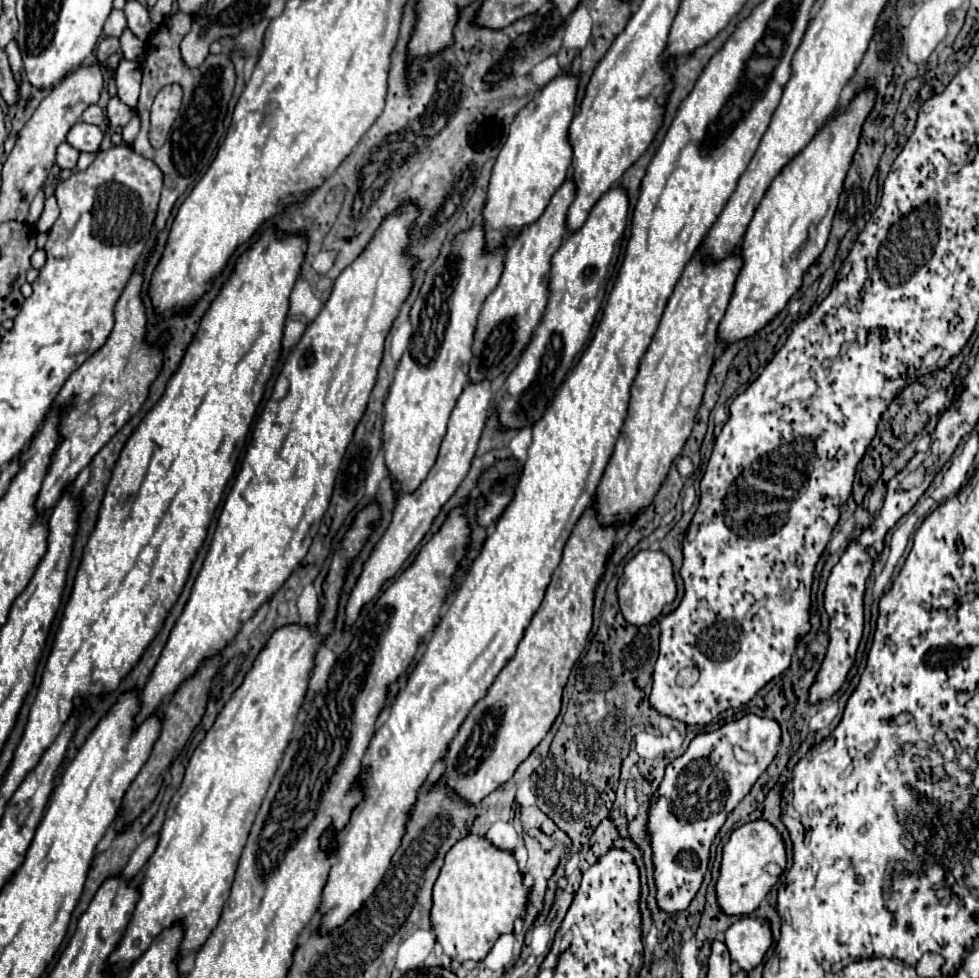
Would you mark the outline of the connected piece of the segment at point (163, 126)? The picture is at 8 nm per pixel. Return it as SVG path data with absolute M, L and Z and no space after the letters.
M165 85L155 101L153 101L153 107L151 107L151 129L149 129L149 141L155 149L159 149L167 135L169 135L169 129L179 113L179 107L181 107L181 97L183 97L183 91L179 85Z

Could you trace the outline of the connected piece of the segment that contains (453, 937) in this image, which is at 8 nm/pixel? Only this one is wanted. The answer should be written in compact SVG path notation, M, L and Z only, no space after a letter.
M467 835L457 841L449 855L441 875L433 885L431 927L443 953L453 961L483 961L493 943L503 933L513 933L513 923L521 915L521 907L527 905L529 889L523 887L523 875L517 869L513 853L501 851L485 837Z

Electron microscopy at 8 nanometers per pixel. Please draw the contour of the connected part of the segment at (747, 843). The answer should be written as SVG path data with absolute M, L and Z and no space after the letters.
M759 819L759 821L745 823L741 827L733 829L729 841L723 845L719 879L717 879L717 885L715 885L719 909L725 915L749 915L749 913L753 913L759 907L759 903L765 899L769 889L775 885L775 881L779 879L783 869L785 869L785 843L783 843L781 835L775 831L773 825L769 825L767 821Z

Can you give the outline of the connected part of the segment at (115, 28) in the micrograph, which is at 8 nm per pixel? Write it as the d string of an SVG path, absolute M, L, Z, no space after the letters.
M113 9L105 27L103 27L103 37L119 37L127 29L127 19L123 11Z

